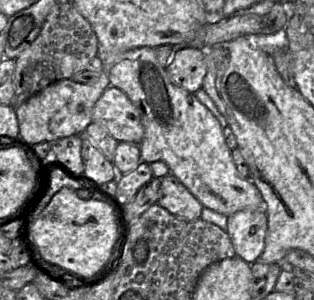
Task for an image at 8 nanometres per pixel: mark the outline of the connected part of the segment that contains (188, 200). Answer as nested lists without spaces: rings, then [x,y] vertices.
[[[171,173],[161,179],[157,204],[171,214],[194,221],[201,218],[202,203]]]

